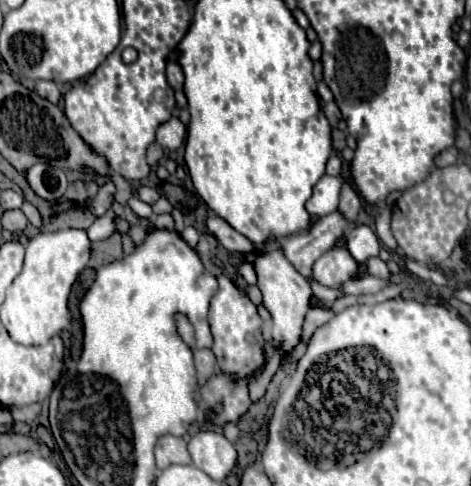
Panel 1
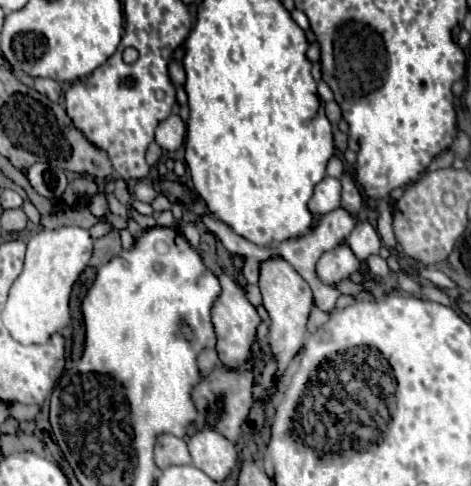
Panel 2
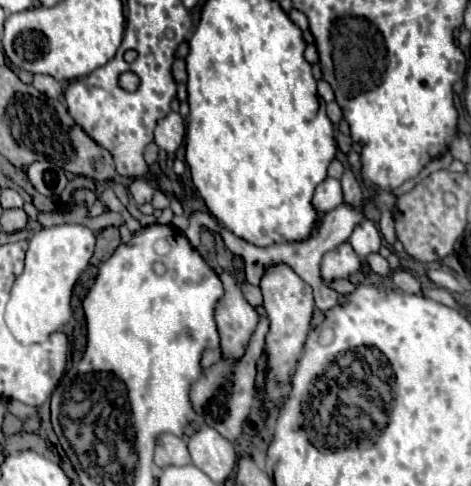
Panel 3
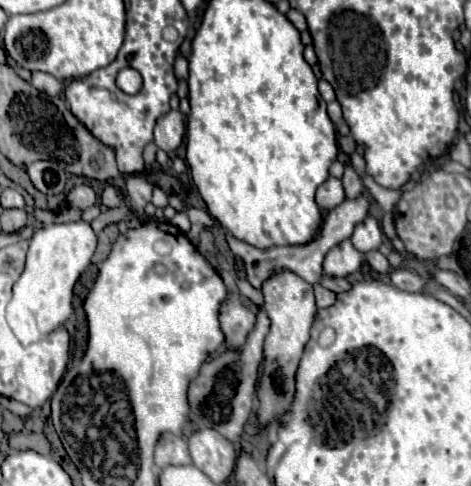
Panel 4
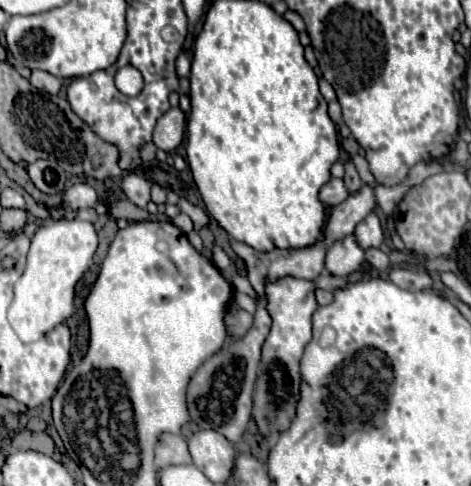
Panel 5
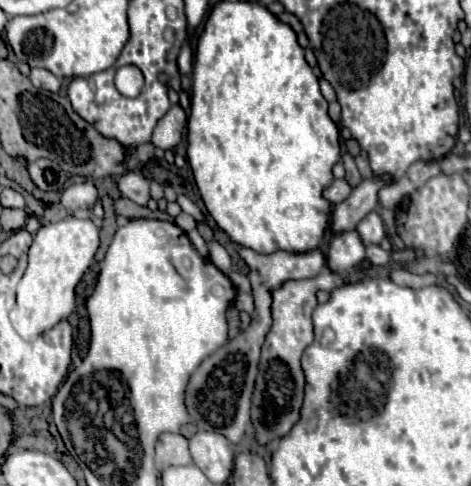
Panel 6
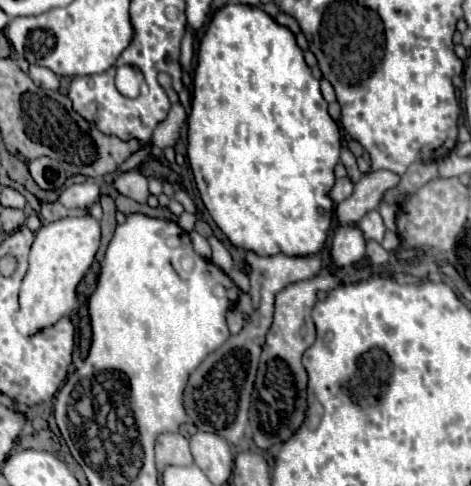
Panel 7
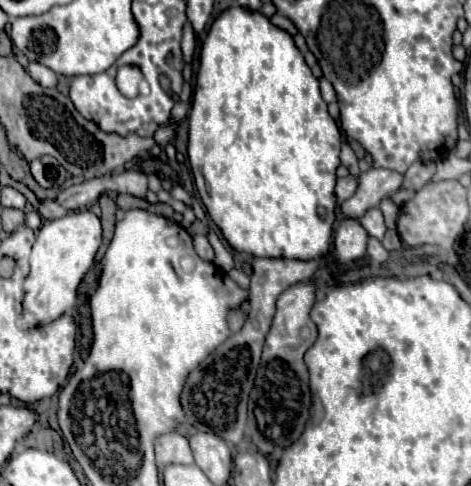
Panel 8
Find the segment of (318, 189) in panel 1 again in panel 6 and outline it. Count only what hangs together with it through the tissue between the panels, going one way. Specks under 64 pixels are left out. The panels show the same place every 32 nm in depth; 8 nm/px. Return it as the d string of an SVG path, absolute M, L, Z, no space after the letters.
M334 180L328 188L324 188L324 198L330 204L340 204L350 196L350 192L352 192L352 188L348 186L346 180Z

